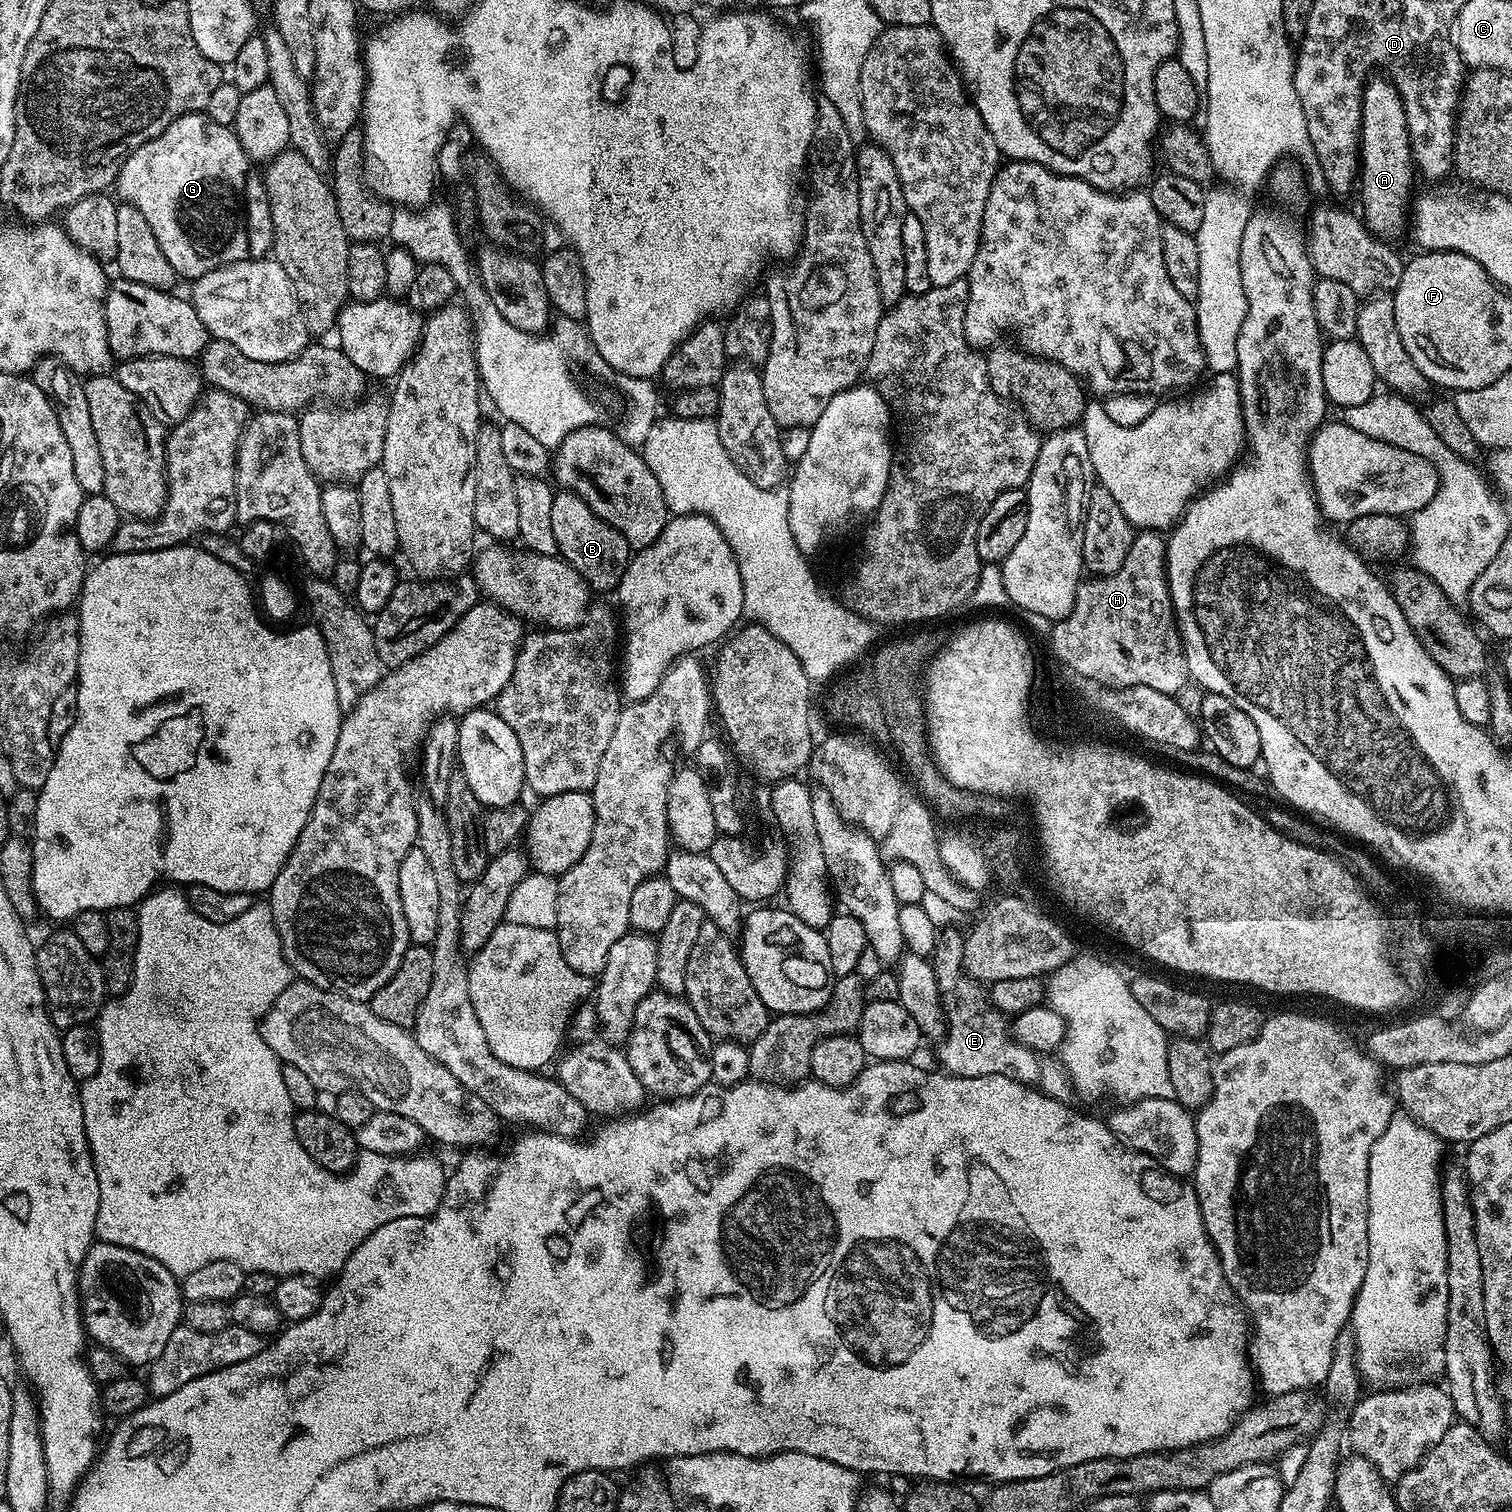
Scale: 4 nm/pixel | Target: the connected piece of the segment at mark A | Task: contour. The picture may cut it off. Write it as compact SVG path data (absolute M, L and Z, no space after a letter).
M1373 75L1364 83L1360 107L1358 192L1360 188L1360 204L1364 207L1362 219L1368 231L1385 242L1395 241L1395 236L1403 232L1405 235L1410 220L1410 197L1413 195L1412 172L1414 176L1412 145L1408 142L1402 98L1387 76Z

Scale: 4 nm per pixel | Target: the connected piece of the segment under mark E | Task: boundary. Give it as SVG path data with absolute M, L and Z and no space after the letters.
M956 926L941 927L936 938L936 951L930 957L938 978L946 1025L939 1041L939 1067L953 1076L1012 1076L1018 1082L1039 1088L1055 1100L1067 1101L1074 1089L1063 1064L1051 1055L1020 1044L1010 1031L1009 1017L992 1004L985 985L964 971L964 939Z

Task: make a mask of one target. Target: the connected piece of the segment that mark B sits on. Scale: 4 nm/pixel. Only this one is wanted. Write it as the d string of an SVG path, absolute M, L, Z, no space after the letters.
M560 490L552 497L550 523L554 529L554 542L559 555L588 583L589 589L604 592L607 588L619 589L622 574L628 568L630 549L626 538L614 526L594 514L590 506L567 490Z

